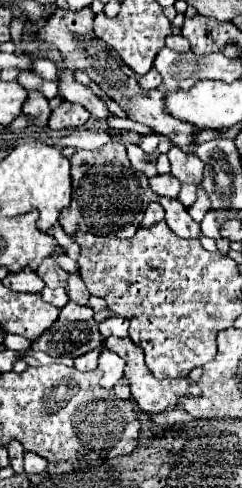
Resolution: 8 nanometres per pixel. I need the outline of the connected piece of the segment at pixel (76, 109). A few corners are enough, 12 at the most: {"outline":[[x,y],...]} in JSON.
{"outline":[[62,101],[52,111],[50,129],[80,127],[90,113],[82,105]]}

